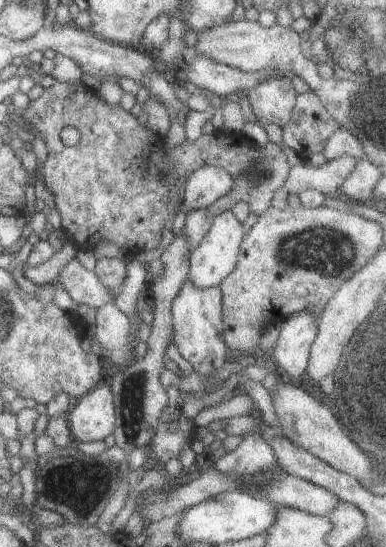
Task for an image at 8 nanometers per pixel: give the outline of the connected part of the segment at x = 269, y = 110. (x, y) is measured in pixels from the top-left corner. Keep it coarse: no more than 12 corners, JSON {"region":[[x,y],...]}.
{"region":[[274,75],[248,92],[260,123],[290,122],[297,92]]}

